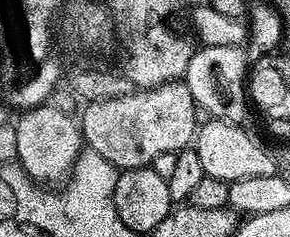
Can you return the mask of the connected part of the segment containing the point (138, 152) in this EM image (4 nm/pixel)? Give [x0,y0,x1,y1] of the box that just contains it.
[83,81,197,169]

